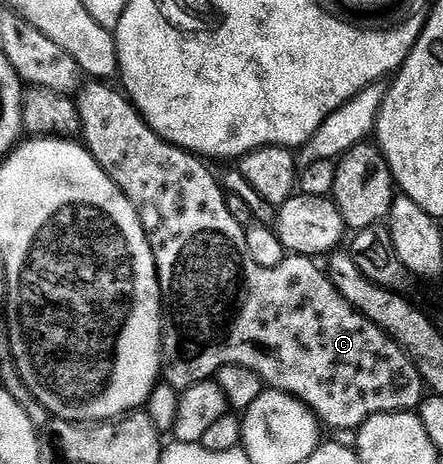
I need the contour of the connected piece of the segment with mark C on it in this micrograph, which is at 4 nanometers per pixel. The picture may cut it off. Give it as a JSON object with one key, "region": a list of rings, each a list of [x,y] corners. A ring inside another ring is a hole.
{"region":[[[87,81],[79,88],[74,96],[73,102],[79,114],[79,126],[81,128],[81,139],[91,156],[94,157],[105,169],[105,173],[125,193],[130,203],[135,204],[135,211],[139,215],[141,225],[147,234],[149,245],[155,254],[155,264],[159,274],[159,298],[161,300],[161,314],[163,317],[163,366],[161,375],[165,382],[174,387],[176,391],[184,391],[194,383],[206,383],[215,377],[223,366],[243,366],[254,371],[263,380],[268,388],[276,391],[285,391],[290,395],[296,395],[309,410],[315,414],[316,419],[324,428],[336,427],[339,431],[354,432],[360,424],[377,413],[389,411],[415,411],[425,398],[425,384],[423,374],[417,369],[417,365],[407,355],[407,350],[392,339],[386,331],[382,331],[373,321],[364,317],[362,311],[356,311],[351,302],[335,286],[332,276],[326,270],[318,267],[314,258],[288,254],[276,267],[262,267],[253,261],[253,253],[249,253],[247,244],[247,232],[244,224],[229,213],[227,195],[221,186],[220,180],[215,180],[215,175],[206,167],[198,155],[192,155],[189,151],[182,151],[180,147],[174,147],[172,143],[165,142],[149,124],[139,115],[130,99],[118,86],[107,81]]]}

